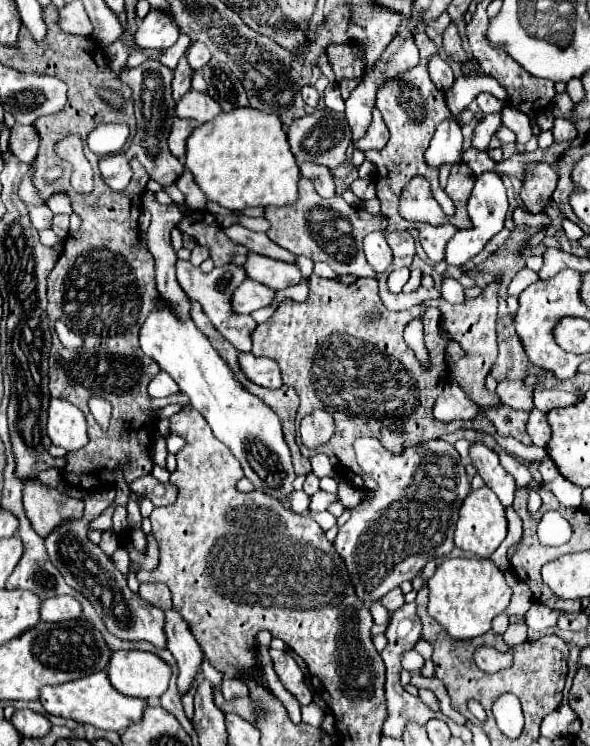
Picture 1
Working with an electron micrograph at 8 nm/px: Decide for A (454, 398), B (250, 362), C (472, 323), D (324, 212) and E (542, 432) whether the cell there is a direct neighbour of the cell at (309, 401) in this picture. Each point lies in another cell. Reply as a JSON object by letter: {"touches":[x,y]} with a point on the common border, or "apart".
{"A":{"touches":[453,419]},"B":{"touches":[273,360]},"C":{"touches":[439,310]},"D":{"touches":[382,300]},"E":{"touches":[539,446]}}

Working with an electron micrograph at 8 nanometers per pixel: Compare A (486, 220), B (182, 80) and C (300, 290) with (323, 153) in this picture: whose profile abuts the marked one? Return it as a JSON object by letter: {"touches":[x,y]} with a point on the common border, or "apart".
{"A":"apart","B":"apart","C":"apart"}

